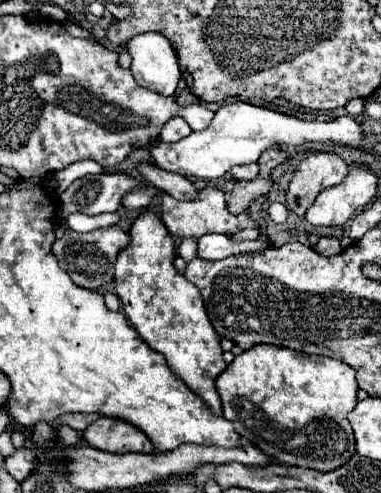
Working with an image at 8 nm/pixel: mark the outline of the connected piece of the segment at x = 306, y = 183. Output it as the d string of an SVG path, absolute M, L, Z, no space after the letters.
M308 153L290 181L286 193L288 209L304 215L324 189L340 185L346 175L348 165L336 153Z

